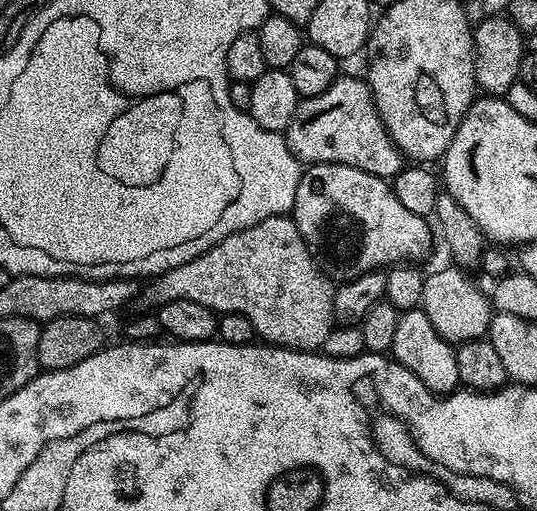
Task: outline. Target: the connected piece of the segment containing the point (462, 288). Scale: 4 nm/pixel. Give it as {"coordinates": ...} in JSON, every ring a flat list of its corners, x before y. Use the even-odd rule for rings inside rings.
{"coordinates":[[453,264,445,271,434,272,424,279,420,306,426,316,430,316,434,332,438,332,438,336,453,344,472,342,476,338,485,337,494,313,489,295,480,291,479,284,471,276,471,273]]}

